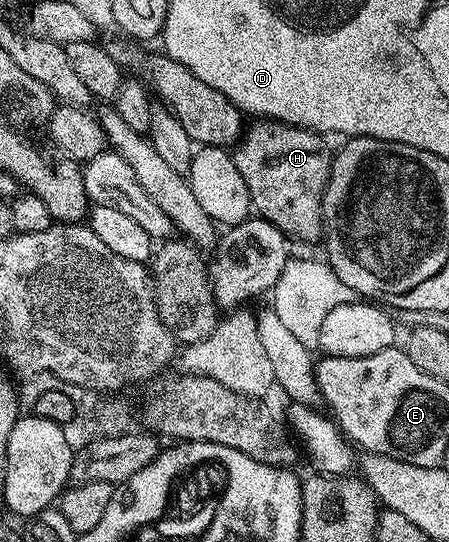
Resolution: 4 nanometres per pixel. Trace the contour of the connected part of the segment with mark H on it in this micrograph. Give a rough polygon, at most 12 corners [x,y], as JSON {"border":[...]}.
{"border":[[256,121],[231,155],[258,217],[323,236],[320,135]]}

